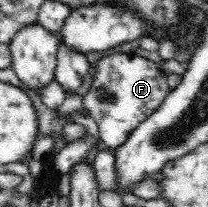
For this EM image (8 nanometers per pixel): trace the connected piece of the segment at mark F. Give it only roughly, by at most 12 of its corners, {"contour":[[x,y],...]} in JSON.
{"contour":[[132,54],[94,66],[83,107],[116,149],[163,105],[157,64]]}

